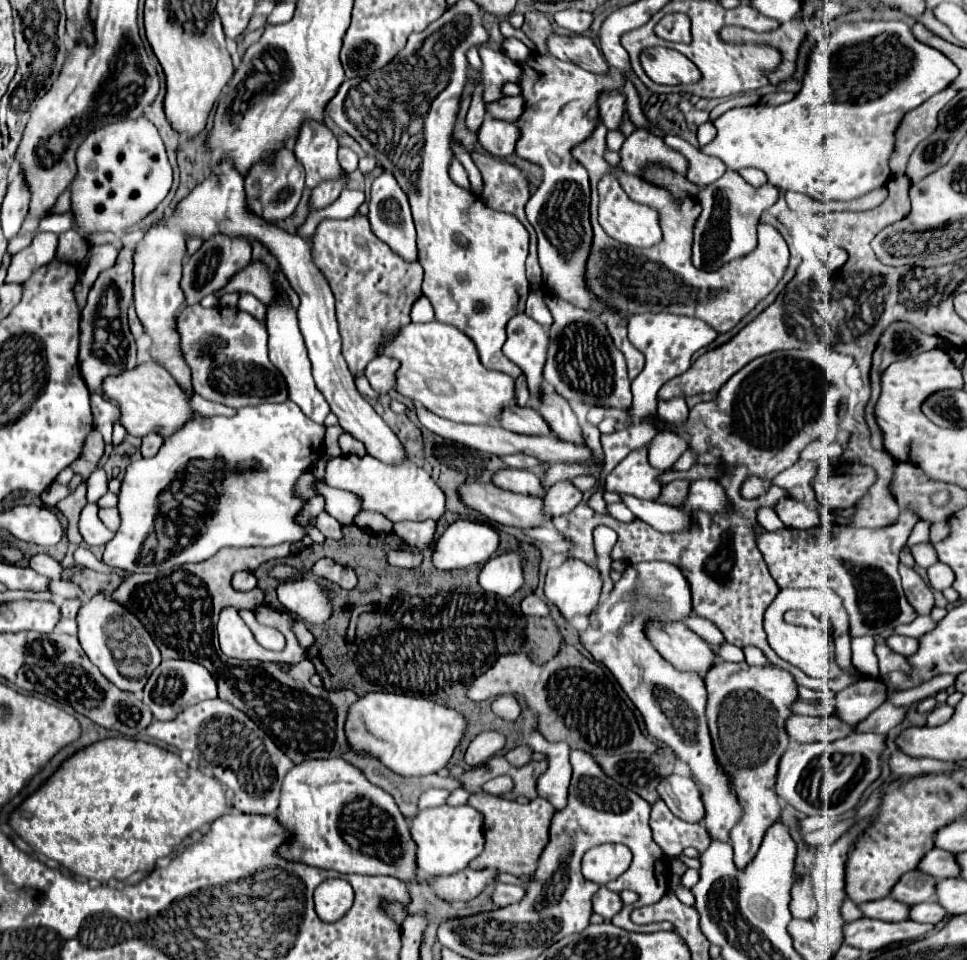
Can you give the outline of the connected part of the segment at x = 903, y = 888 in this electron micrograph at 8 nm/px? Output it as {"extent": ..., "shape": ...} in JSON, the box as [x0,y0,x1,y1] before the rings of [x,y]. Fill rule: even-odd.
{"extent":[891,869,939,905],"shape":[[[915,869],[905,873],[891,891],[891,897],[909,905],[925,903],[935,899],[935,885],[939,883],[937,877],[927,877],[927,873]]]}

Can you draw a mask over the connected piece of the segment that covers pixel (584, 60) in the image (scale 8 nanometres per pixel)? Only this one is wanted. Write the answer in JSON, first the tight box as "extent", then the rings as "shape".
{"extent":[547,33,605,73],"shape":[[[553,33],[547,45],[549,45],[549,53],[557,59],[575,63],[591,73],[605,73],[605,59],[591,37]]]}

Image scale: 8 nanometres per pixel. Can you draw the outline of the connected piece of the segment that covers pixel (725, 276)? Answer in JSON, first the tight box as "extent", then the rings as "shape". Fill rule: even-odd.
{"extent":[573,123,789,379],"shape":[[[603,123],[597,125],[593,135],[583,141],[579,147],[573,149],[573,157],[583,163],[589,171],[591,179],[591,227],[593,227],[593,243],[591,243],[591,257],[587,259],[587,289],[591,289],[591,295],[607,309],[605,313],[595,313],[601,317],[607,325],[607,331],[611,333],[615,347],[623,351],[627,359],[629,379],[635,379],[643,367],[645,357],[641,351],[637,351],[629,339],[627,339],[627,317],[637,313],[673,313],[673,315],[687,315],[697,317],[709,323],[715,331],[727,333],[731,331],[761,299],[765,299],[781,281],[787,263],[789,263],[789,249],[783,239],[783,235],[765,223],[757,225],[759,241],[757,247],[747,253],[747,257],[729,261],[719,271],[699,271],[691,263],[691,245],[693,245],[693,227],[701,213],[701,205],[697,199],[685,199],[681,205],[675,205],[671,195],[647,183],[641,177],[623,173],[621,169],[615,171],[613,165],[607,165],[603,159],[605,153],[605,135],[607,129]],[[603,175],[615,175],[628,197],[653,207],[661,215],[661,229],[663,239],[659,245],[649,249],[633,249],[617,243],[611,239],[598,222],[598,182]]]}

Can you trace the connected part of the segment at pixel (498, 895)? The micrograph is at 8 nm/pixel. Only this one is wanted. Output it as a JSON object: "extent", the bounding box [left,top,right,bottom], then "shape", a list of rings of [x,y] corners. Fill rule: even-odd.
{"extent":[493,883,525,905],"shape":[[[499,883],[495,887],[495,895],[493,895],[493,901],[497,905],[511,905],[511,903],[519,903],[521,899],[525,897],[525,889],[521,887],[515,887],[515,885],[507,885],[507,883]]]}

